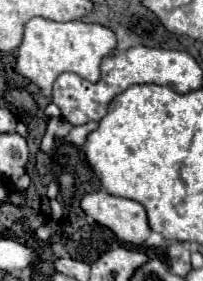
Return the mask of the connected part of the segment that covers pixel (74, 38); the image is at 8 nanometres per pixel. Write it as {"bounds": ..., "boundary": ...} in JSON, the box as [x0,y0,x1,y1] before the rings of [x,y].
{"bounds":[17,18,117,98],"boundary":[[[31,18],[29,22],[25,22],[25,34],[17,48],[17,72],[23,74],[25,78],[29,78],[39,88],[39,94],[47,98],[47,94],[51,92],[53,80],[61,72],[75,72],[89,82],[97,82],[99,80],[99,64],[105,56],[109,56],[115,50],[115,44],[117,44],[115,34],[101,24],[85,24],[81,20],[53,22],[53,20],[45,20],[45,18]]]}

